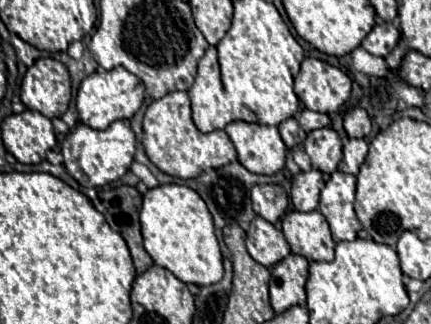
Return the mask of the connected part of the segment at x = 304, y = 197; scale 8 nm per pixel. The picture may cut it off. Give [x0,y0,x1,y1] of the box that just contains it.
[291,171,325,211]

